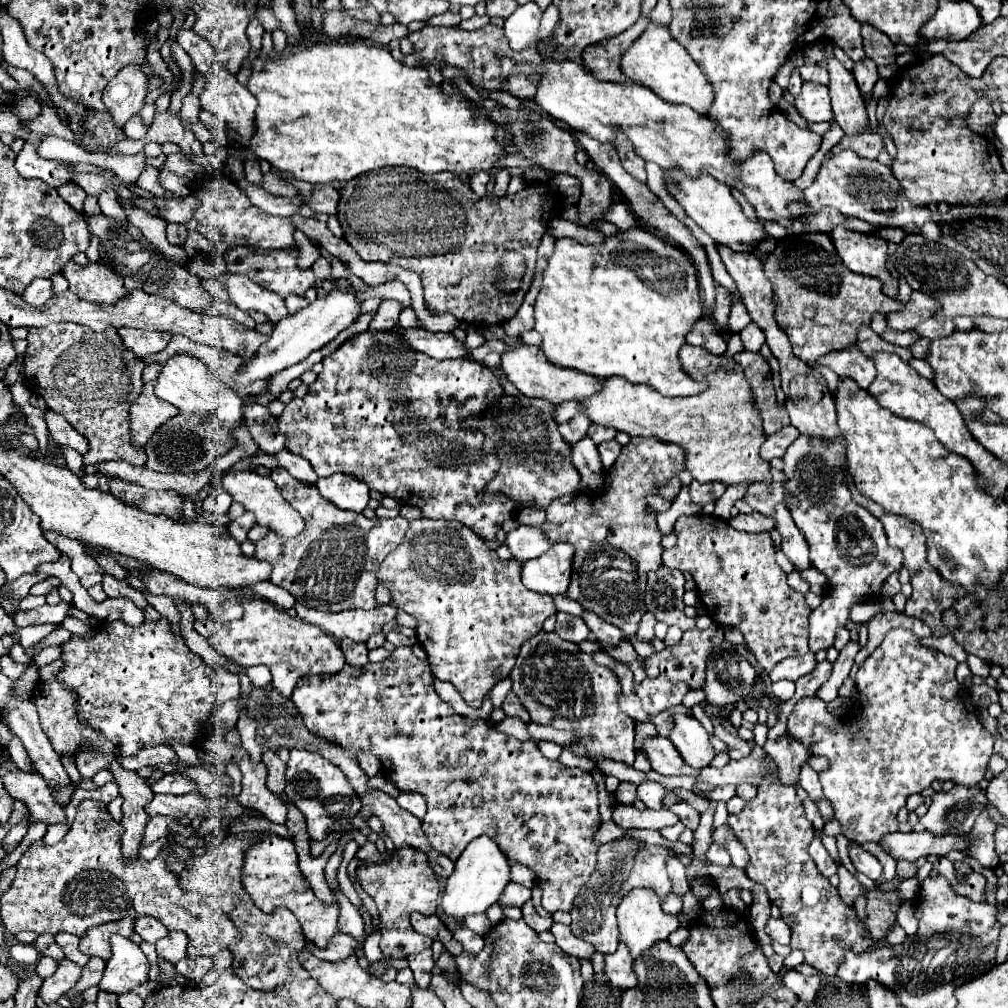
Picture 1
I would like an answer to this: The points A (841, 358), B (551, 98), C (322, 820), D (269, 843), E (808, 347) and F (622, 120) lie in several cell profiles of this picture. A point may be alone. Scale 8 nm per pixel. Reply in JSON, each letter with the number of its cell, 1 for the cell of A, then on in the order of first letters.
{"A":1,"B":2,"C":3,"D":4,"E":5,"F":2}

